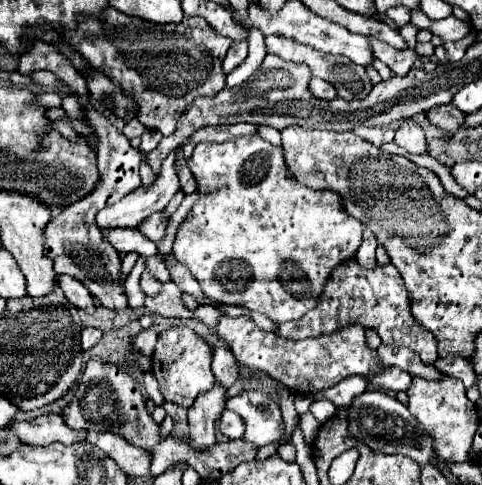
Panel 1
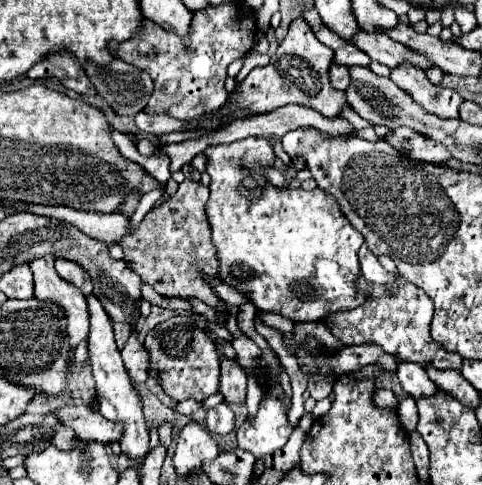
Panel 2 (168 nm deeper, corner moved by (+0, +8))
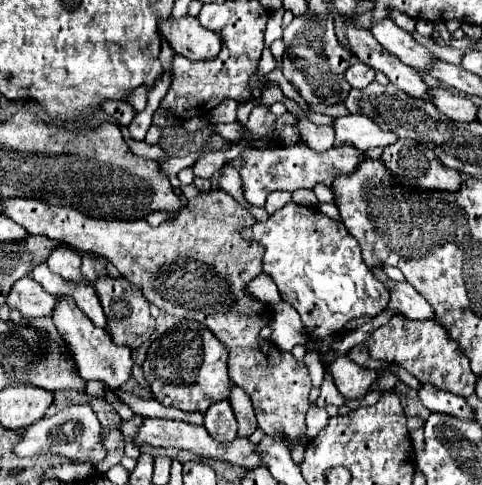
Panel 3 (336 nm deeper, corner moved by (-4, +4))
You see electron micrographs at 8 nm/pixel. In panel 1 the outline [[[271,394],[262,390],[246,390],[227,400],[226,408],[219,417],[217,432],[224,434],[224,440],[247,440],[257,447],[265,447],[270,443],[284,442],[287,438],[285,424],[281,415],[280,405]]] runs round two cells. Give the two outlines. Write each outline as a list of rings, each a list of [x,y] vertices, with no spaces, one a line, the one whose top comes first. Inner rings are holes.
[[[246,390],[227,400],[227,410],[239,414],[246,431],[242,439],[257,447],[270,443],[284,442],[287,438],[280,405],[271,394],[262,390]]]
[[[224,410],[219,417],[217,432],[224,434],[224,440],[236,441],[242,439],[243,432],[246,431],[246,423],[243,423],[239,414],[232,410]]]

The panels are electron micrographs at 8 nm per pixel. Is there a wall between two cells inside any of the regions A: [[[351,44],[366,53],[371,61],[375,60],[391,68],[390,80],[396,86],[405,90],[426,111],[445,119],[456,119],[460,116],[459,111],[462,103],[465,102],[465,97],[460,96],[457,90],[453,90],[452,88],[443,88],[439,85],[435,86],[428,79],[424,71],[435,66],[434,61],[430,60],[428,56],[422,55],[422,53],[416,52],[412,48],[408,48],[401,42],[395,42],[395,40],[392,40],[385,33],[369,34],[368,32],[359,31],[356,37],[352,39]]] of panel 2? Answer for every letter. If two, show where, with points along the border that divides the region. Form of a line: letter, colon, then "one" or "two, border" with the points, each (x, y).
A: two, border (393, 71), (402, 63), (409, 63), (423, 71)

